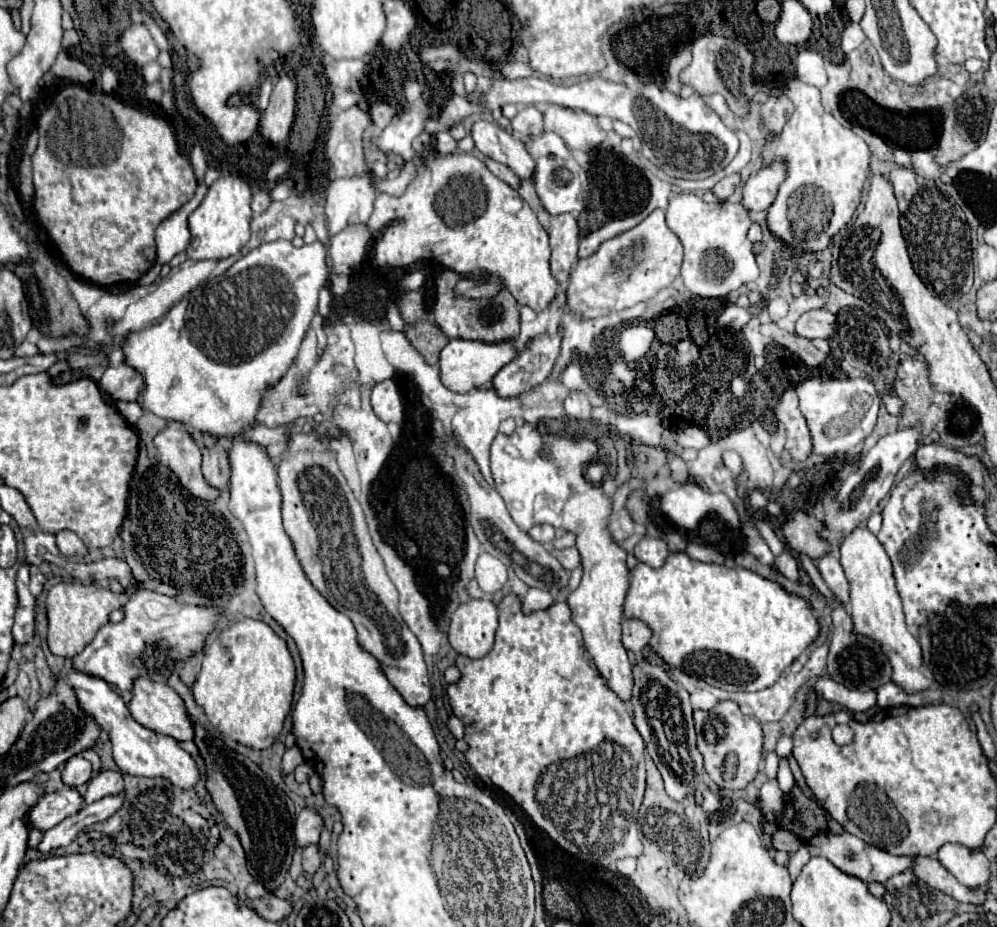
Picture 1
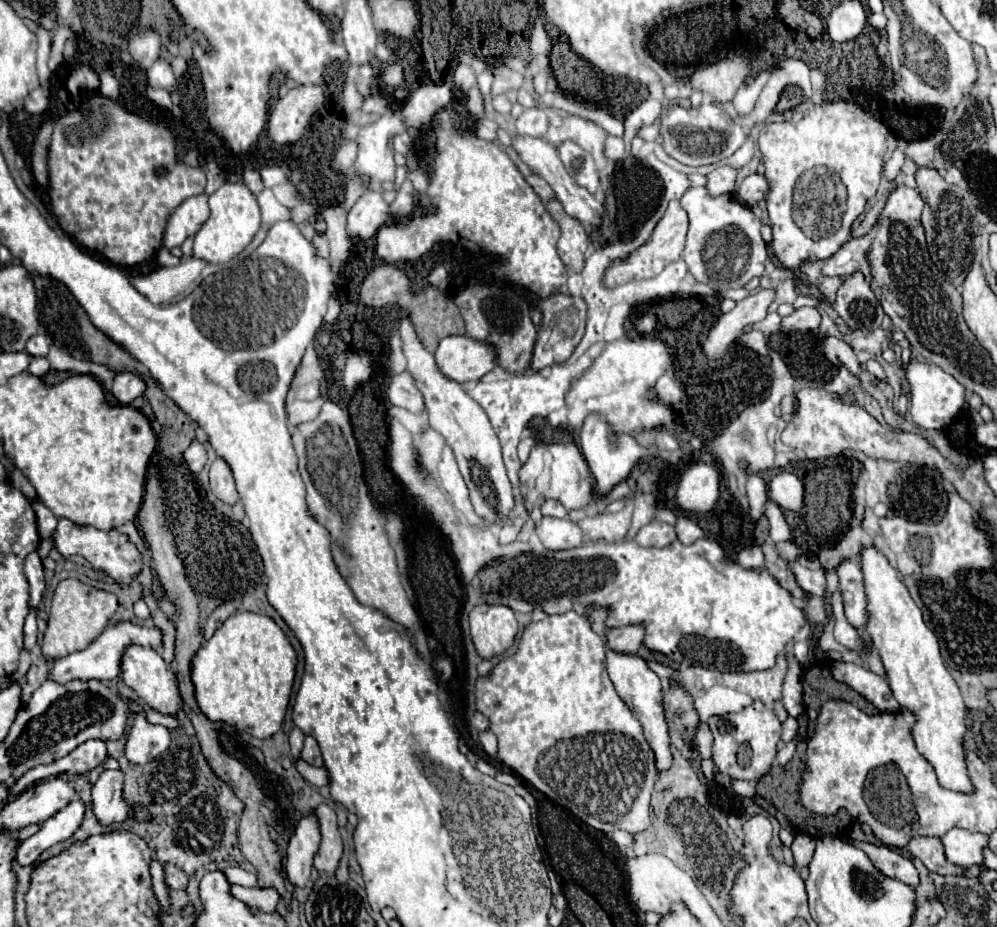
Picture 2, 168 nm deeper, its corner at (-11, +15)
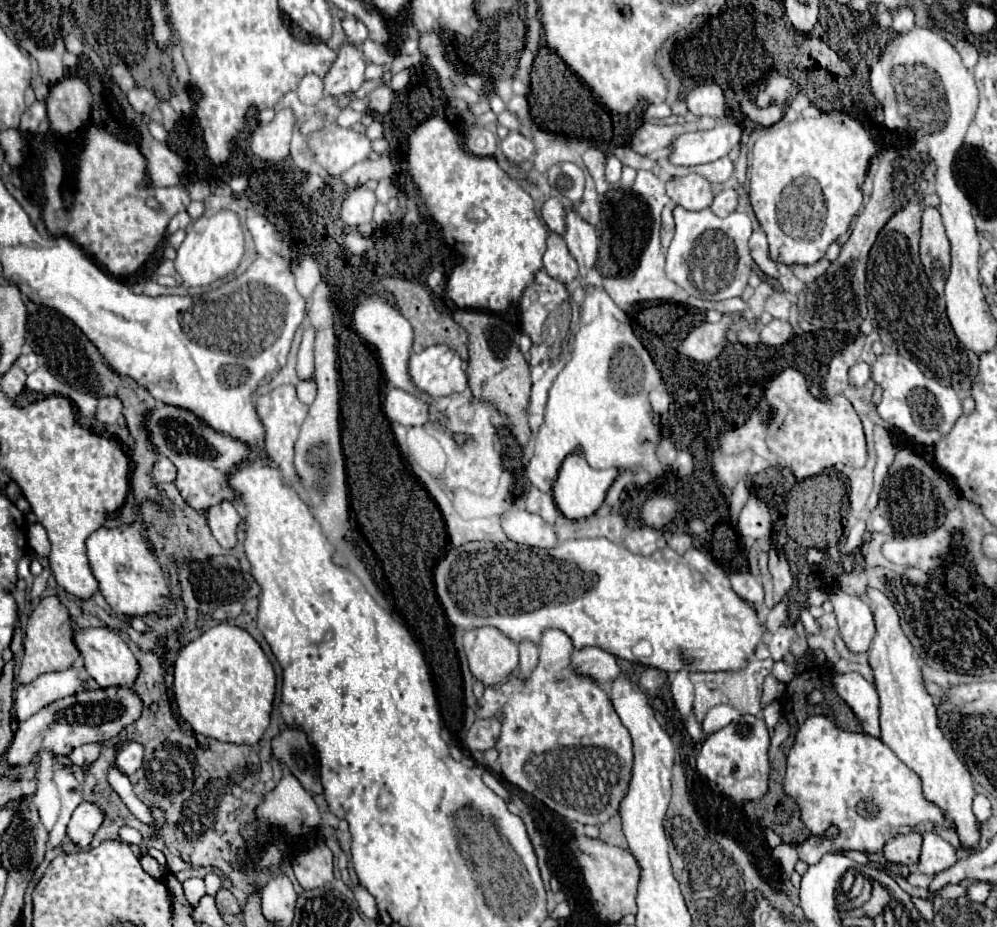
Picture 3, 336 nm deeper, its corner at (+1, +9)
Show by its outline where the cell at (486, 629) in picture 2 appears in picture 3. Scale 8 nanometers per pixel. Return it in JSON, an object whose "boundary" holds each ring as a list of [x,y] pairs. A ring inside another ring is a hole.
{"boundary":[[[492,626],[466,632],[464,650],[472,676],[484,686],[504,682],[518,668],[518,644]]]}

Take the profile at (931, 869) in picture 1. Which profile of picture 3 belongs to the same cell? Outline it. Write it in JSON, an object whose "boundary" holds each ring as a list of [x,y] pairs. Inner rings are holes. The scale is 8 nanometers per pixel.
{"boundary":[[[916,832],[900,834],[900,836],[894,836],[890,842],[886,842],[882,854],[888,862],[896,862],[896,864],[914,868],[920,858],[920,846],[922,846],[920,834],[916,834]]]}

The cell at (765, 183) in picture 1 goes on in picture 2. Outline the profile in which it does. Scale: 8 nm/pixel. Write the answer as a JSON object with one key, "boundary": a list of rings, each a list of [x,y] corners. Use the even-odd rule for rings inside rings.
{"boundary":[[[750,174],[744,178],[744,182],[740,184],[740,198],[748,204],[758,204],[760,200],[766,200],[766,194],[770,190],[770,184],[766,182],[766,178],[762,174]]]}

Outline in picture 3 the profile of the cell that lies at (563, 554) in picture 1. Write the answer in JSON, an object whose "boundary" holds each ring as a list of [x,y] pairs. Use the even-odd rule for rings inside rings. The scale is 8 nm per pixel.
{"boundary":[[[512,506],[500,516],[500,524],[504,534],[518,542],[536,548],[552,548],[556,544],[556,534],[548,522],[544,522],[538,514],[530,514],[526,510],[518,510]]]}

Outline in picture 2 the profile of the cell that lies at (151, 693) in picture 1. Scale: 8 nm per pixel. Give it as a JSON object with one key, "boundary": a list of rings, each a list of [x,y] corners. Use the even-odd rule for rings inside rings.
{"boundary":[[[128,646],[122,658],[122,680],[128,688],[132,688],[150,708],[162,712],[162,714],[178,714],[182,708],[180,700],[180,688],[176,674],[170,670],[170,666],[162,660],[162,656],[152,648],[142,646]]]}

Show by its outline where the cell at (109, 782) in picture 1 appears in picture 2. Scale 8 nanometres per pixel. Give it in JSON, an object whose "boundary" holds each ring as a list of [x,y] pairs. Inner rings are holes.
{"boundary":[[[104,770],[92,786],[92,810],[100,824],[122,822],[128,816],[128,806],[122,798],[124,772]]]}

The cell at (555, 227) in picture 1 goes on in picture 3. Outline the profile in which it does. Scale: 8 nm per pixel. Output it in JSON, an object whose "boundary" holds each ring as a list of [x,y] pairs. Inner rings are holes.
{"boundary":[[[550,232],[548,236],[548,248],[544,254],[544,272],[564,284],[570,284],[574,278],[578,278],[576,260],[568,252],[564,238],[554,232]]]}

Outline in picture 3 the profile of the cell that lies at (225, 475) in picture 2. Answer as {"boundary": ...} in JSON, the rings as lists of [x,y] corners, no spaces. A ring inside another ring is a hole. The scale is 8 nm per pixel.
{"boundary":[[[222,502],[208,510],[208,526],[222,548],[234,548],[238,544],[236,532],[240,520],[240,514],[230,502]]]}

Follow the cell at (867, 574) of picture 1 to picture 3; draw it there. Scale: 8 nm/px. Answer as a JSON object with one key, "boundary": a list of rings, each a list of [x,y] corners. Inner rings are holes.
{"boundary":[[[868,590],[866,598],[874,610],[876,620],[876,638],[868,650],[870,666],[876,678],[876,690],[880,694],[880,740],[888,744],[894,754],[922,780],[924,798],[936,804],[944,816],[952,822],[954,832],[960,838],[958,852],[974,852],[980,844],[980,824],[972,812],[972,798],[976,796],[974,780],[952,750],[952,742],[948,742],[938,728],[936,704],[934,698],[926,692],[924,680],[920,674],[920,662],[912,650],[910,640],[900,628],[898,614],[892,608],[892,602],[880,590]]]}

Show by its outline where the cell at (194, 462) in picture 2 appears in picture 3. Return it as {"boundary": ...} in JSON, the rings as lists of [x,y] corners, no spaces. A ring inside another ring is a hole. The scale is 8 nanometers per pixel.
{"boundary":[[[158,458],[152,466],[152,480],[154,482],[172,482],[176,478],[176,468],[168,458]]]}

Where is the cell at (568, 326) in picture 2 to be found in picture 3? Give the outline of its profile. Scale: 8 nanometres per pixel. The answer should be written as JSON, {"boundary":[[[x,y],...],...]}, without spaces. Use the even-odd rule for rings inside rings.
{"boundary":[[[544,270],[534,274],[534,282],[524,290],[520,298],[520,314],[522,314],[522,330],[532,340],[530,350],[530,366],[536,366],[544,360],[552,360],[560,356],[560,346],[566,338],[566,320],[570,308],[570,294],[562,282],[550,278]]]}

